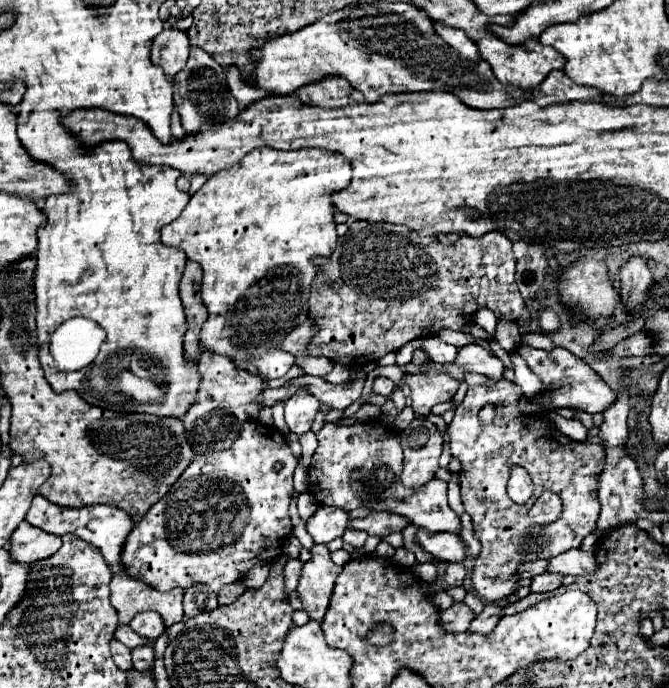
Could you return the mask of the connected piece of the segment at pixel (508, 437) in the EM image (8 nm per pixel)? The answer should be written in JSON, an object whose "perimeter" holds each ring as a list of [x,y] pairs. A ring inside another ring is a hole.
{"perimeter":[[[506,379],[470,387],[464,401],[454,411],[454,419],[448,423],[450,449],[462,461],[458,473],[462,503],[466,513],[472,517],[474,531],[482,543],[482,551],[472,569],[472,593],[484,603],[494,603],[518,589],[516,569],[520,563],[550,559],[572,547],[580,547],[582,539],[596,529],[600,513],[596,497],[596,477],[604,463],[604,451],[600,445],[572,441],[546,417],[522,417],[516,405],[520,395],[520,385]],[[486,403],[498,407],[498,415],[490,425],[478,421],[478,411]],[[510,465],[524,467],[534,481],[534,495],[524,505],[512,503],[506,495]],[[542,491],[554,491],[564,503],[560,519],[546,527],[528,521],[528,509]]]}

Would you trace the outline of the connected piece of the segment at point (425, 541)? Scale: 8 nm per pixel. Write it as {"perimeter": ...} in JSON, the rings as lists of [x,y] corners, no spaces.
{"perimeter":[[[418,529],[416,541],[424,551],[440,561],[462,561],[466,557],[466,547],[454,533],[430,533],[428,529]]]}

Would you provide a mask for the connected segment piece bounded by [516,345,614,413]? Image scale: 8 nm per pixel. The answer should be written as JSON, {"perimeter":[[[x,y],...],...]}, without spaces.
{"perimeter":[[[520,345],[516,353],[528,363],[530,371],[538,375],[538,379],[548,387],[544,393],[540,393],[534,403],[540,407],[556,407],[556,409],[580,409],[586,413],[602,413],[612,401],[614,401],[614,391],[604,383],[604,379],[592,371],[582,359],[572,355],[570,351],[562,347],[554,347],[552,351],[542,351],[534,349],[530,345]]]}

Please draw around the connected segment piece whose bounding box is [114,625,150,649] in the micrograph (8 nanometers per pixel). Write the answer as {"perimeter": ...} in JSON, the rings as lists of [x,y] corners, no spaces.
{"perimeter":[[[118,625],[118,629],[114,631],[114,637],[130,649],[136,649],[138,645],[150,645],[150,641],[146,641],[144,637],[138,637],[138,633],[134,633],[128,625]]]}

